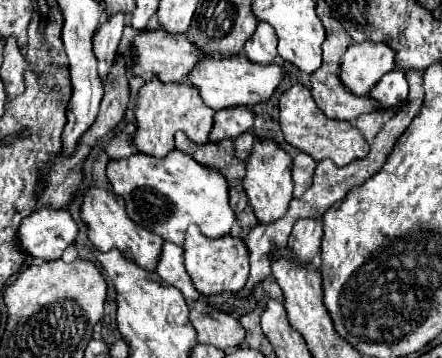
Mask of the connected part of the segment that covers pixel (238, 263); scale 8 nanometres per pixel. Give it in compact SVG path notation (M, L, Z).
M191 225L185 233L185 267L187 273L193 279L193 285L203 295L215 295L215 293L239 293L245 287L245 281L249 279L249 249L243 239L239 237L219 237L209 239L205 237L197 225Z

